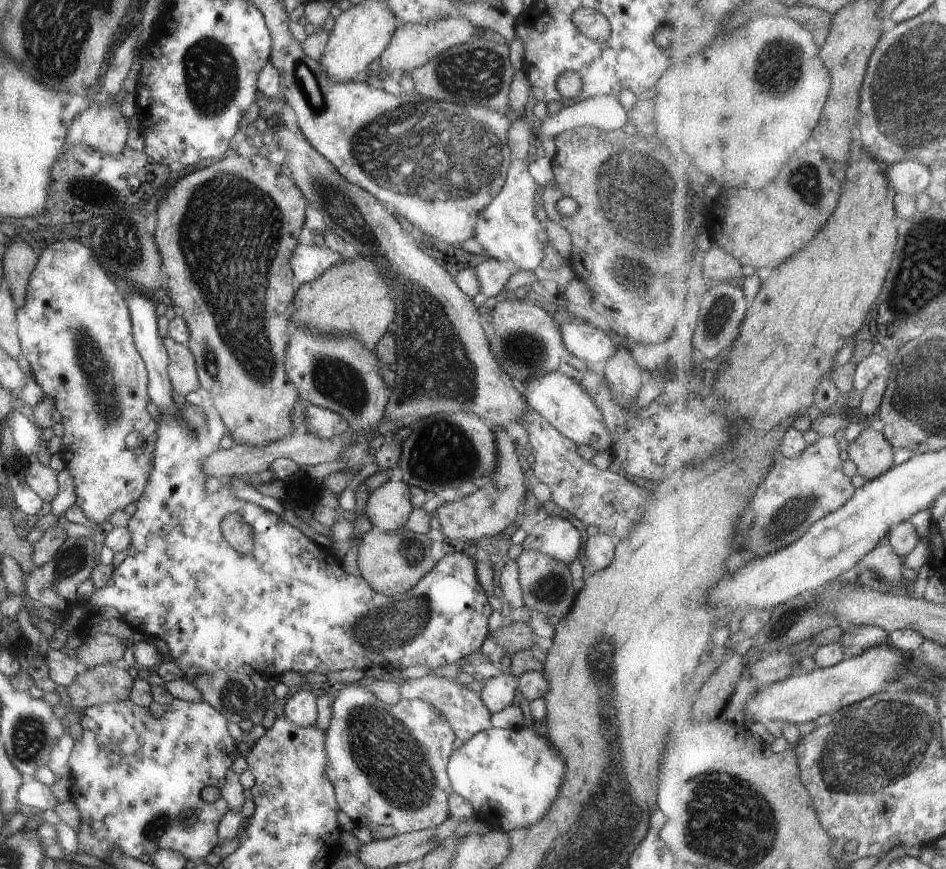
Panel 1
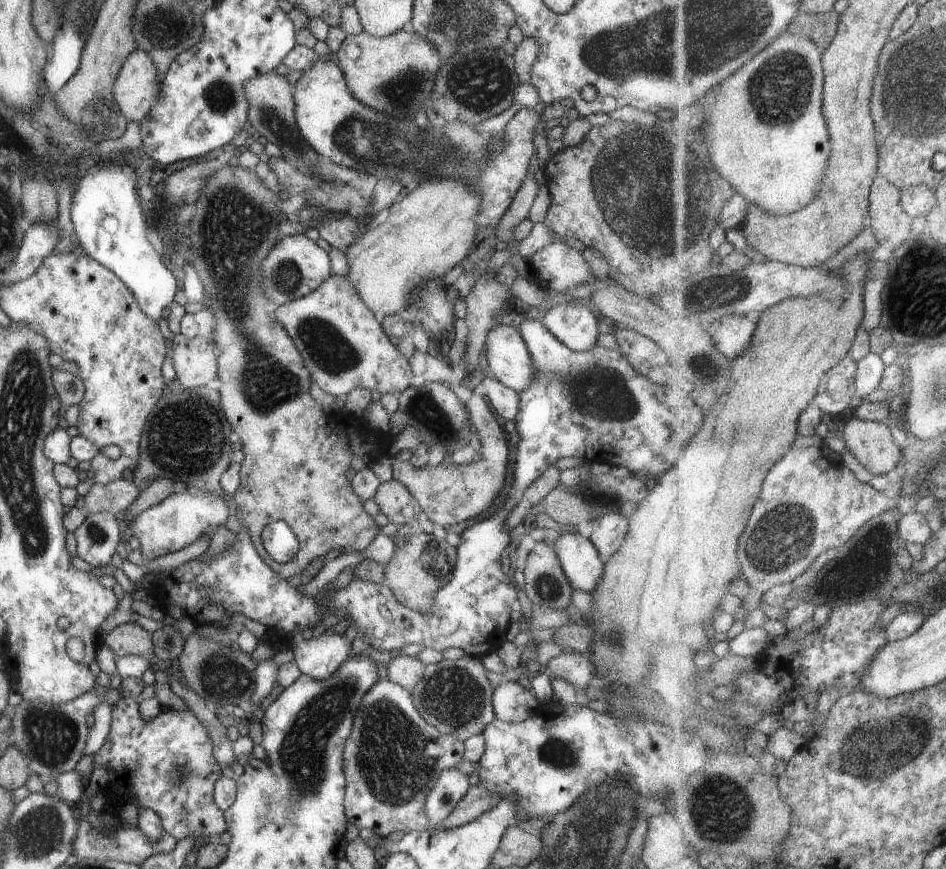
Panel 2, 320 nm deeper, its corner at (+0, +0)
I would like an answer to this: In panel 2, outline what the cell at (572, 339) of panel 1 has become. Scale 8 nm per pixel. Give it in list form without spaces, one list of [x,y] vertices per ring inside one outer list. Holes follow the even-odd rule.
[[[559,303],[546,309],[542,326],[571,351],[585,352],[596,345],[600,320],[581,304]]]

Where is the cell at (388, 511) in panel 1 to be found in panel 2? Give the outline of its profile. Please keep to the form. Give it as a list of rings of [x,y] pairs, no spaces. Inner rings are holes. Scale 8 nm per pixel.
[[[395,479],[380,483],[371,500],[377,504],[379,514],[387,518],[387,524],[399,527],[422,516],[419,504],[405,486]]]

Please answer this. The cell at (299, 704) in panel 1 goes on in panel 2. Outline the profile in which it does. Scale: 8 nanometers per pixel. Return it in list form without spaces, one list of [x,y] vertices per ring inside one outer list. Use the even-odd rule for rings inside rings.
[[[349,630],[341,634],[327,632],[310,640],[304,640],[300,632],[294,633],[290,641],[293,664],[305,678],[325,680],[348,658],[351,639]]]

